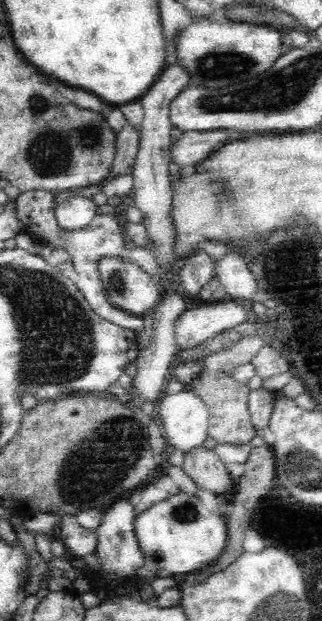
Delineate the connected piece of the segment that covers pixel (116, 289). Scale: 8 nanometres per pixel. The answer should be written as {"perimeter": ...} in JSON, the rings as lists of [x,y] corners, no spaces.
{"perimeter":[[[102,258],[98,262],[98,270],[102,273],[102,284],[109,303],[131,315],[142,317],[161,298],[161,287],[130,261]]]}

